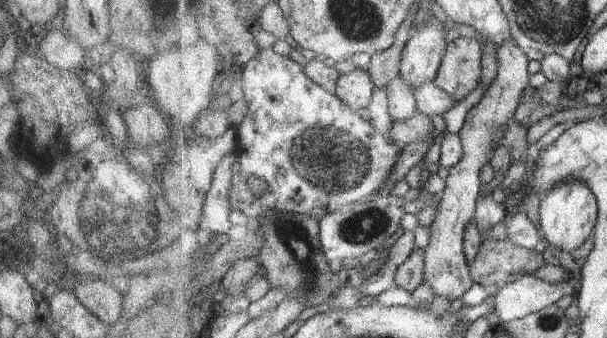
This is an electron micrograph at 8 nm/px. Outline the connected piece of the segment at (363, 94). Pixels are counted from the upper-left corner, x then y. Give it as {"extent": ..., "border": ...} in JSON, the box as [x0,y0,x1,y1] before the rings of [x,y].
{"extent":[335,70,374,112],"border":[[[354,70],[339,77],[335,94],[356,112],[367,107],[372,101],[374,89],[368,70]]]}

